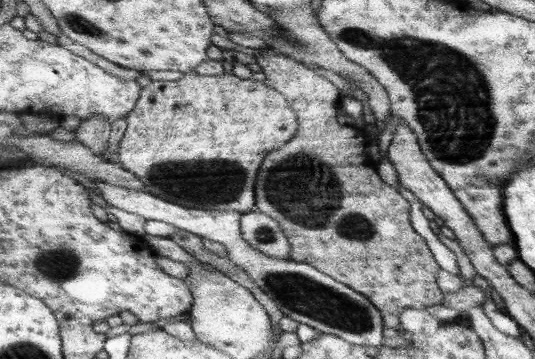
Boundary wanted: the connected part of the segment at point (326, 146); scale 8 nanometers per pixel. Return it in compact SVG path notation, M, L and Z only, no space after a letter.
M272 48L258 52L255 58L263 68L267 84L283 92L299 113L300 128L296 138L267 156L257 184L257 206L264 214L275 218L286 231L293 244L293 260L311 264L365 294L386 316L401 316L406 309L424 310L425 307L442 304L445 292L438 284L438 272L442 267L428 241L415 228L413 205L398 187L393 187L381 177L376 162L370 159L367 151L375 142L373 138L353 125L340 122L340 88L328 78L316 74L316 70Z

